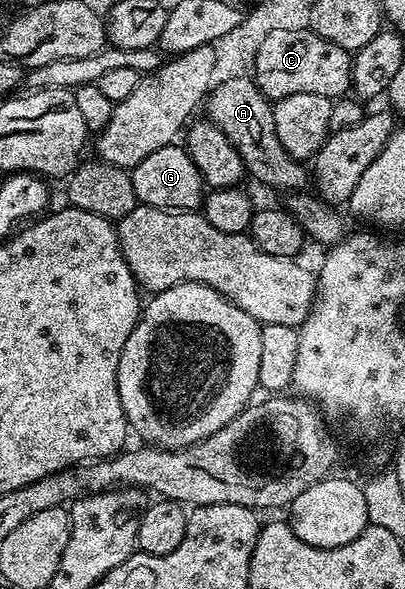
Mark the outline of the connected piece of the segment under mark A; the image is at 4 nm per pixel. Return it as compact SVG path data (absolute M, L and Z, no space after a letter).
M235 77L234 80L216 84L209 92L204 104L208 122L213 123L235 145L239 157L245 163L246 172L254 175L261 183L275 187L284 193L297 193L305 182L310 182L311 171L302 160L292 159L275 133L273 103L259 90L256 82L249 77Z

